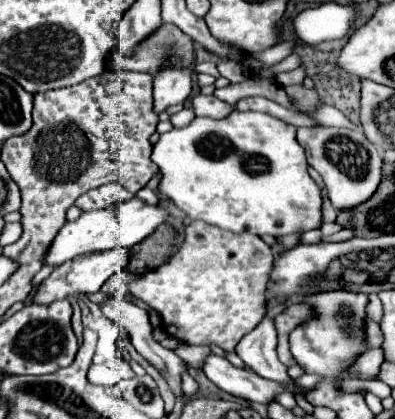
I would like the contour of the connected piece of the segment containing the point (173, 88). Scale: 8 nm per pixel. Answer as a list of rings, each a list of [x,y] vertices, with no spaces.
[[[162,67],[154,75],[154,111],[166,111],[168,105],[184,103],[192,91],[190,73],[182,67]]]

